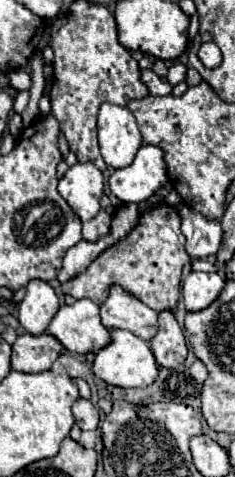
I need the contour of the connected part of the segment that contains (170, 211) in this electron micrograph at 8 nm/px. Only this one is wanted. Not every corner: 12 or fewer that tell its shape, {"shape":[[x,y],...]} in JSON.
{"shape":[[160,202],[62,292],[102,304],[118,284],[176,306],[190,256],[180,216]]}

